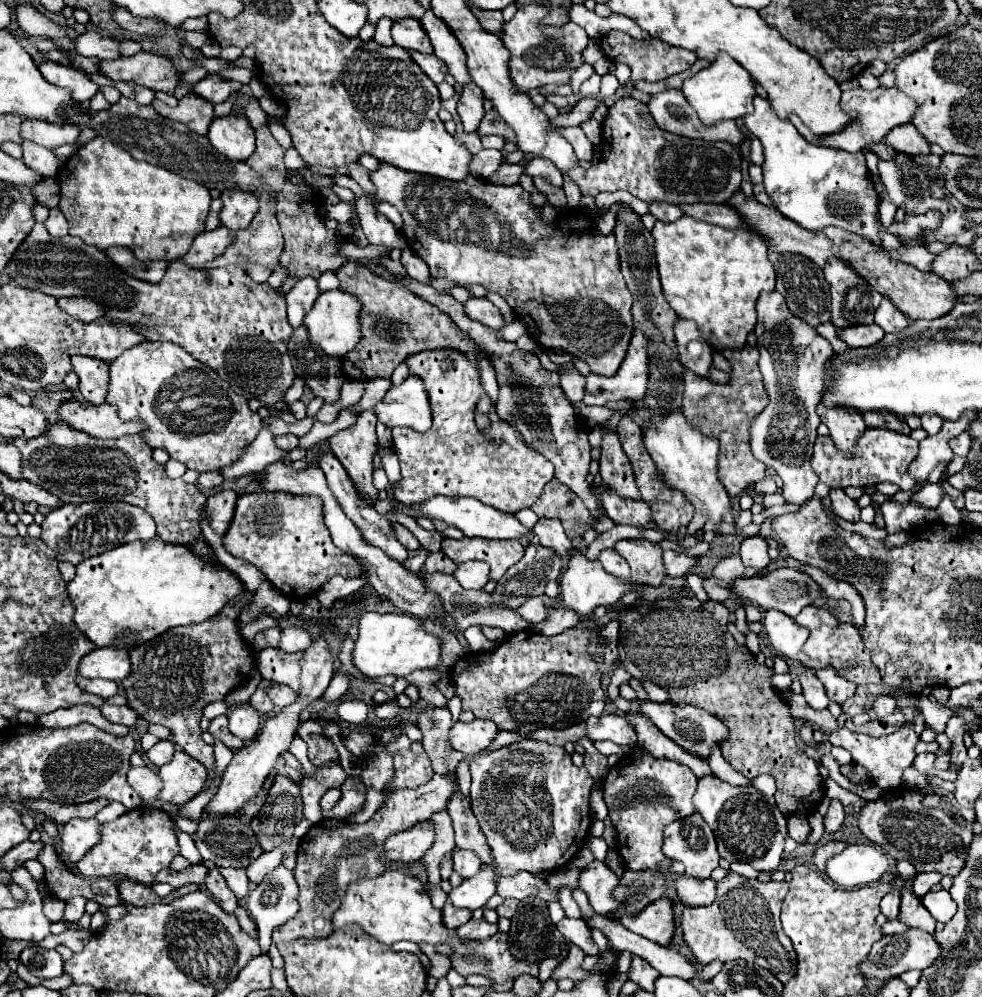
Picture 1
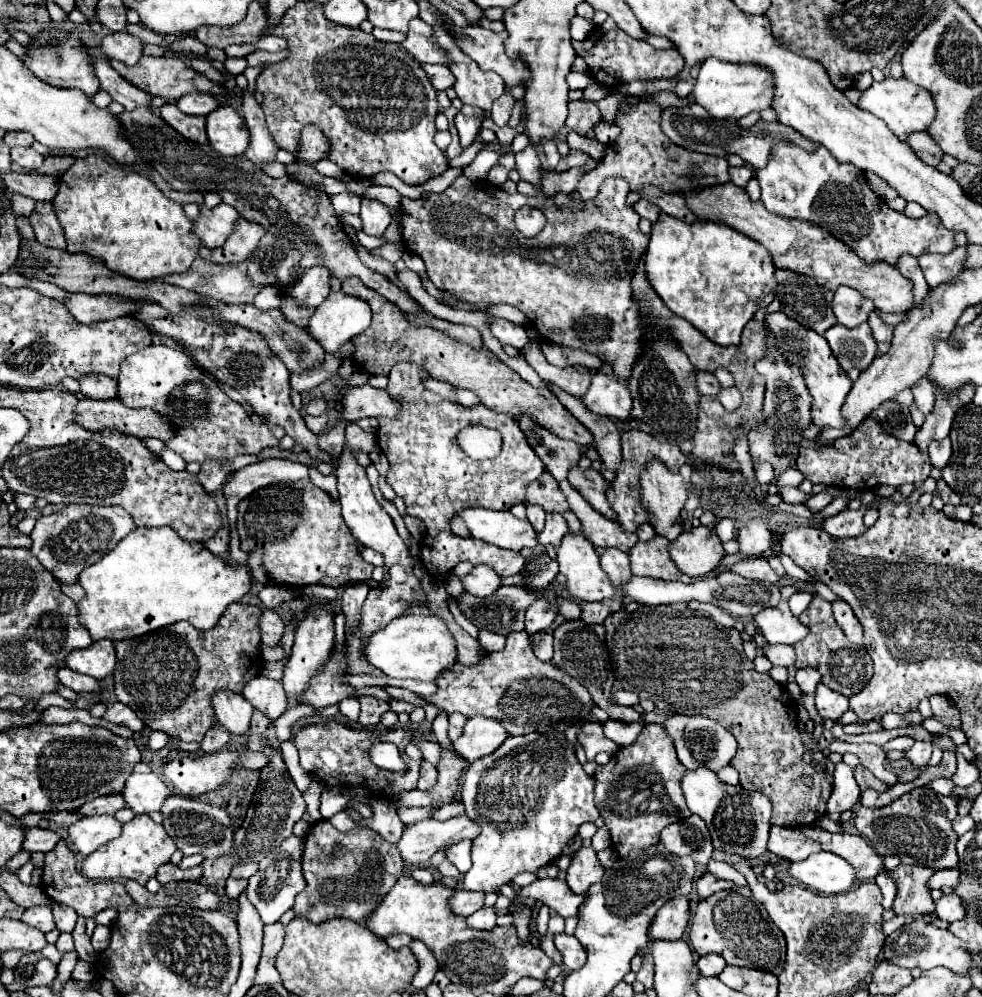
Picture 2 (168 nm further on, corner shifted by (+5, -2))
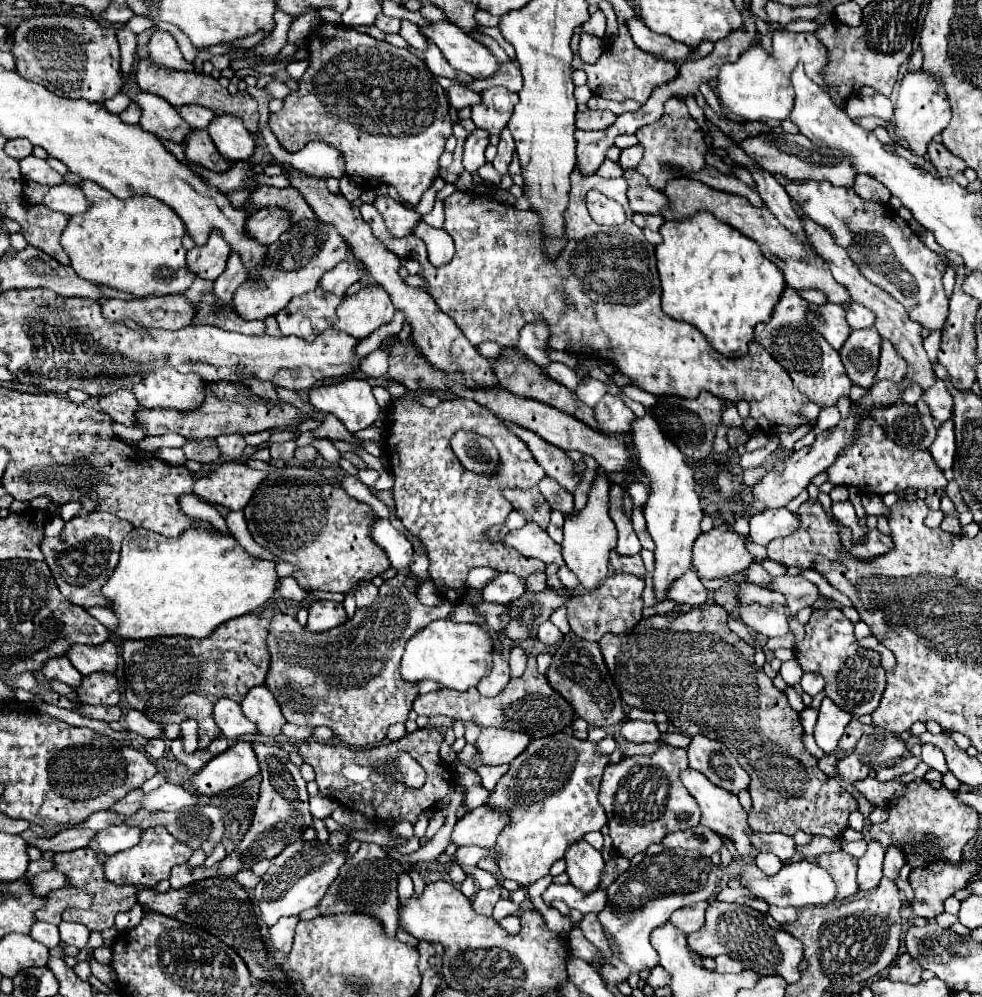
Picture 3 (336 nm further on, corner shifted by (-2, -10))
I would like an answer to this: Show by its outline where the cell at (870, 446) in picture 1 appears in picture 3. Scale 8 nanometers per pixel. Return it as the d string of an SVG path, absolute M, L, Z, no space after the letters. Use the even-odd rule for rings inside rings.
M874 418L862 420L862 432L858 434L858 440L838 456L838 460L826 470L828 482L836 486L854 486L858 488L860 494L878 494L884 496L888 492L904 492L906 488L916 488L916 490L944 490L948 484L942 470L934 464L932 456L928 450L906 450L894 444L882 426Z

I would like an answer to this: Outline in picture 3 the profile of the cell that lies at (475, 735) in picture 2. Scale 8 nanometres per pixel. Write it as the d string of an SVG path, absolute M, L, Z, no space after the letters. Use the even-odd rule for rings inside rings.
M482 728L476 740L476 756L482 764L500 766L510 764L514 756L522 754L530 744L530 738L524 732L510 732L504 728Z

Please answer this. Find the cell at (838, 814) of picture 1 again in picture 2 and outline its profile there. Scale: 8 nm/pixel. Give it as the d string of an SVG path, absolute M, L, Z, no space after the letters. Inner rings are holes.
M835 764L833 770L833 794L827 802L827 816L839 822L841 810L851 810L859 802L859 786L854 776L854 768L847 764Z

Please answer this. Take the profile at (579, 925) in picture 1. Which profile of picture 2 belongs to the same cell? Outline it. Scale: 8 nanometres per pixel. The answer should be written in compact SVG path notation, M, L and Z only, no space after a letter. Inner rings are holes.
M557 934L555 936L555 946L561 952L563 964L569 970L579 970L585 964L585 952L579 944L579 940L575 936L567 936L567 934Z

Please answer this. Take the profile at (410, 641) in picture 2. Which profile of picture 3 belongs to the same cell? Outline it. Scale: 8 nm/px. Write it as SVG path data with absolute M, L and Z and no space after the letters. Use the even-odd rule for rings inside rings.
M436 620L420 628L404 646L400 664L402 680L420 682L434 680L450 690L466 690L476 686L490 668L492 640L478 624L456 624L452 620Z

